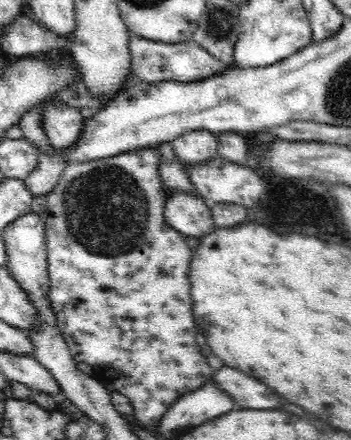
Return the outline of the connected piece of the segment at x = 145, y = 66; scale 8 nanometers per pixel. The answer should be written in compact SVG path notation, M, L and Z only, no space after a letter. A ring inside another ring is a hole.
M130 34L128 36L128 50L131 56L132 73L139 81L146 83L163 81L197 82L229 70L226 65L222 65L222 62L214 60L210 53L202 49L193 39L180 44L166 44Z

